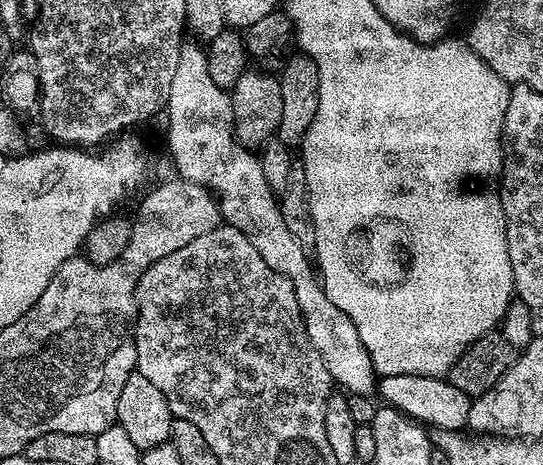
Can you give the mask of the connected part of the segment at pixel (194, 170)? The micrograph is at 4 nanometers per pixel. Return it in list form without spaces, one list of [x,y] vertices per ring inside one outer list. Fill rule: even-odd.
[[[181,43],[178,67],[174,69],[174,78],[170,85],[170,98],[166,105],[168,116],[168,152],[176,163],[179,179],[198,182],[203,188],[211,190],[220,206],[223,223],[230,228],[237,228],[250,242],[254,242],[254,250],[262,254],[262,259],[270,270],[278,270],[294,286],[294,298],[298,298],[298,310],[302,314],[302,322],[306,326],[306,334],[310,342],[314,342],[314,350],[322,354],[322,362],[326,362],[326,370],[330,370],[333,381],[340,384],[345,393],[353,396],[372,396],[378,388],[378,377],[374,362],[362,342],[358,338],[358,330],[330,298],[326,298],[326,290],[320,283],[319,275],[314,271],[313,261],[304,253],[298,238],[290,234],[286,222],[282,222],[280,201],[274,189],[267,184],[266,174],[262,174],[260,157],[251,148],[244,148],[238,142],[236,132],[232,128],[232,98],[231,95],[214,78],[210,78],[207,51],[199,43]]]

